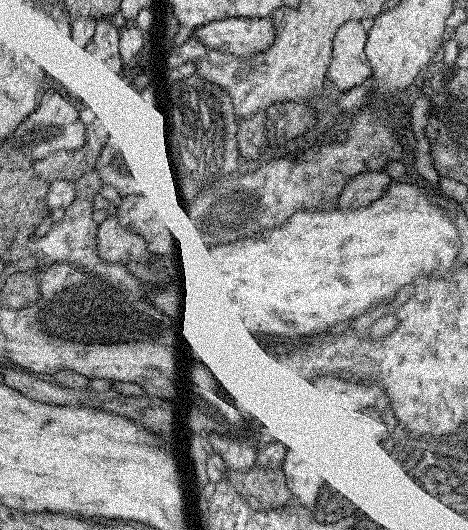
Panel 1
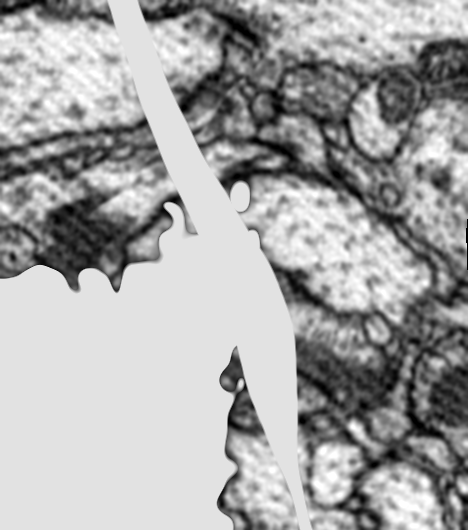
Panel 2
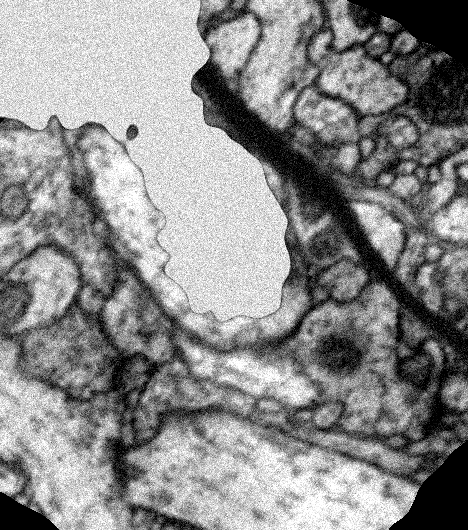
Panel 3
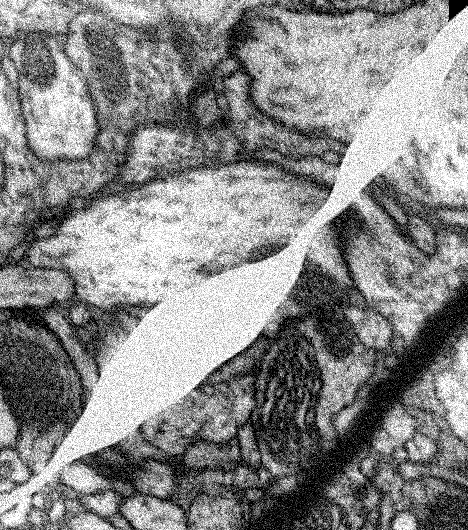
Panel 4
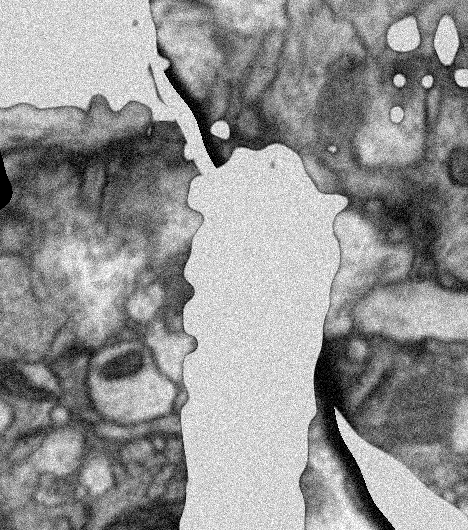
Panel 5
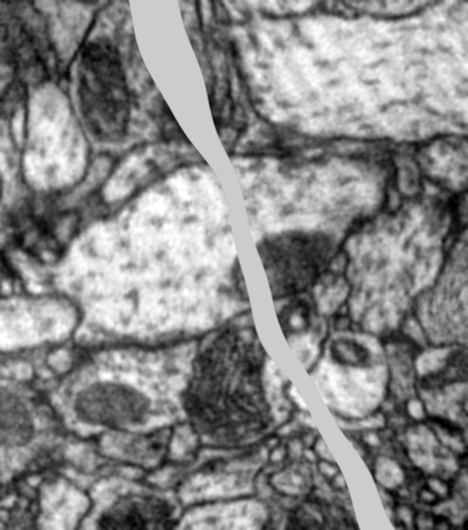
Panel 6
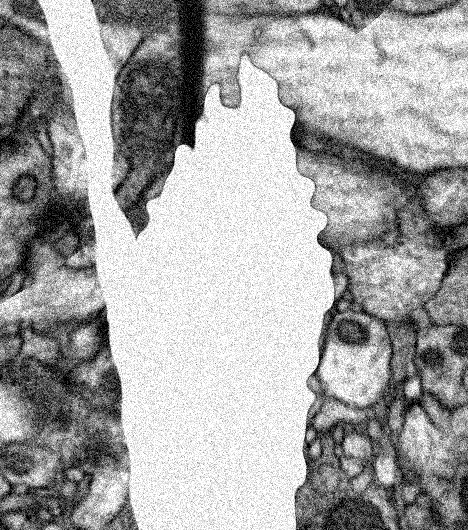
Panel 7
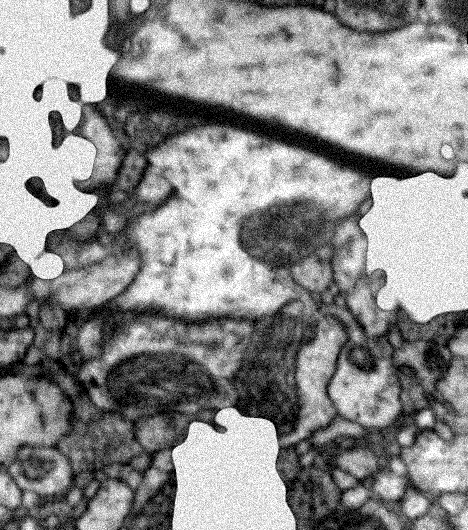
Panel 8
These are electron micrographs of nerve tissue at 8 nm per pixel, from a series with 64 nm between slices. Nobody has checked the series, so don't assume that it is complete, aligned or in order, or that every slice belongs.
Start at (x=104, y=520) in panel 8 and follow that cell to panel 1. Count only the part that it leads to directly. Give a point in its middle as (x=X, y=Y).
(x=351, y=65)

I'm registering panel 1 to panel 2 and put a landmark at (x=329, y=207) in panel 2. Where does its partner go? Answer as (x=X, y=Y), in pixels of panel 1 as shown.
(x=275, y=311)

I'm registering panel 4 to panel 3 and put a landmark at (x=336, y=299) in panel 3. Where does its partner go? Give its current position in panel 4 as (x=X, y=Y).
(x=373, y=306)

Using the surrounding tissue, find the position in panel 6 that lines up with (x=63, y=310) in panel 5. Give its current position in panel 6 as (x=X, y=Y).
(x=412, y=285)

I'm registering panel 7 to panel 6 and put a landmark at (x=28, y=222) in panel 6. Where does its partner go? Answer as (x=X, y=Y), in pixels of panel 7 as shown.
(x=60, y=217)

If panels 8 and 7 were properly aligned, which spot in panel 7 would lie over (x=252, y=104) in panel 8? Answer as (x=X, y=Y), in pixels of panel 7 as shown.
(x=309, y=77)

